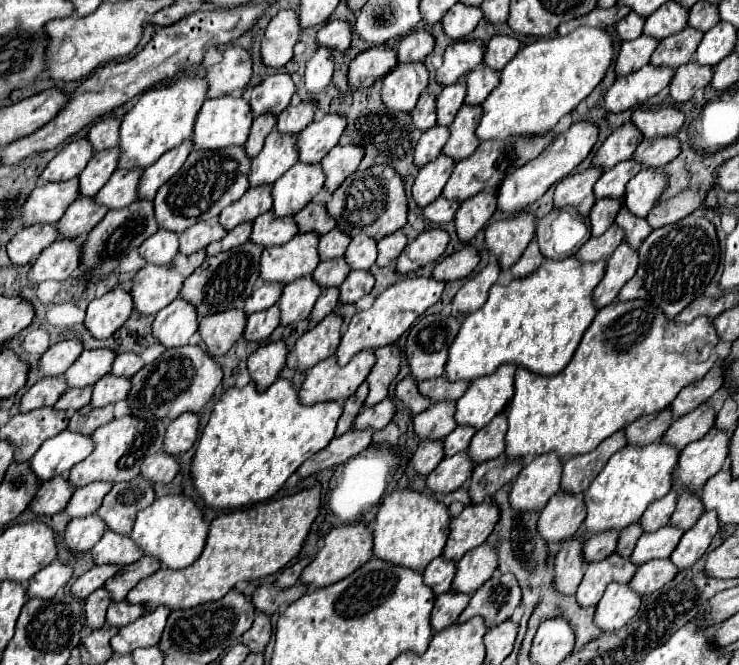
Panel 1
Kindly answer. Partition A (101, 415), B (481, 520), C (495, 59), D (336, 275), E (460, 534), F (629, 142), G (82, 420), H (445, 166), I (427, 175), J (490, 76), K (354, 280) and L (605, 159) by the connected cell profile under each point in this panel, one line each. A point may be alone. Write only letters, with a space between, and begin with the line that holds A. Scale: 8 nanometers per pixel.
A G
B E
C
D
F L
H I
J
K

